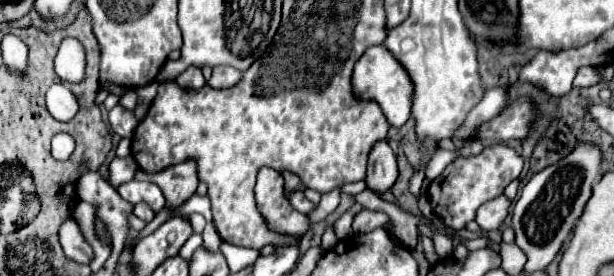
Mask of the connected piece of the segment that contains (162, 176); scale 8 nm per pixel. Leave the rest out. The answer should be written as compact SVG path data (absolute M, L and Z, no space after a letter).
M189 158L181 164L169 166L155 174L137 170L135 179L157 184L167 198L167 208L177 208L197 190L197 182L199 182L197 180L197 162L193 158Z

